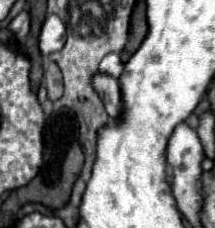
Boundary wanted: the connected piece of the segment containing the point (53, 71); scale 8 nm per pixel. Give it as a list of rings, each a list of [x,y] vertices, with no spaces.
[[[46,63],[44,83],[46,83],[46,89],[48,89],[50,101],[56,101],[56,99],[62,97],[62,75],[60,75],[60,69],[54,63]]]

